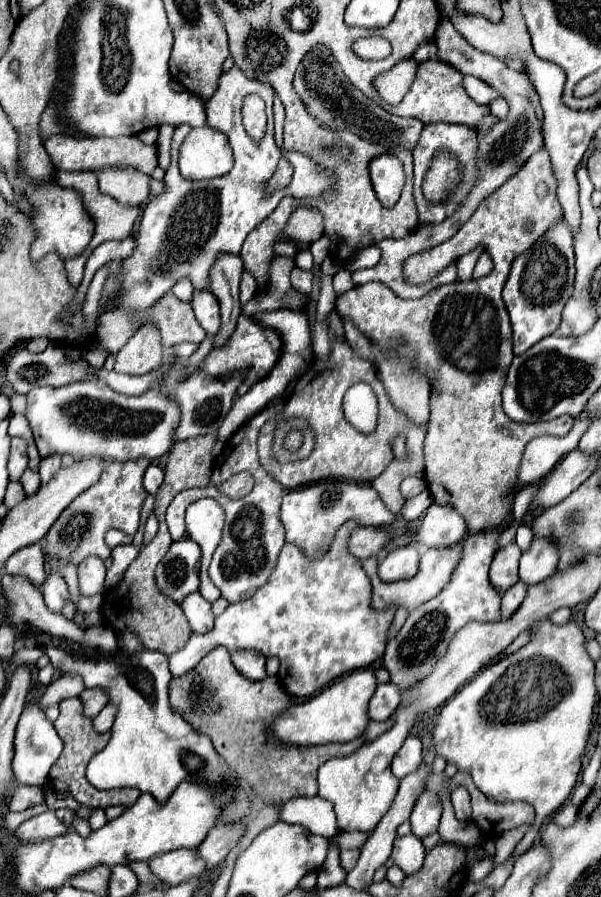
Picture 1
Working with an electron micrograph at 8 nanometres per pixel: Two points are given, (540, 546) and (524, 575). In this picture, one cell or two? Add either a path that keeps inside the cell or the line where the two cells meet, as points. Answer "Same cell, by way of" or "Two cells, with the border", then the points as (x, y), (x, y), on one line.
Same cell, by way of (531, 559)

